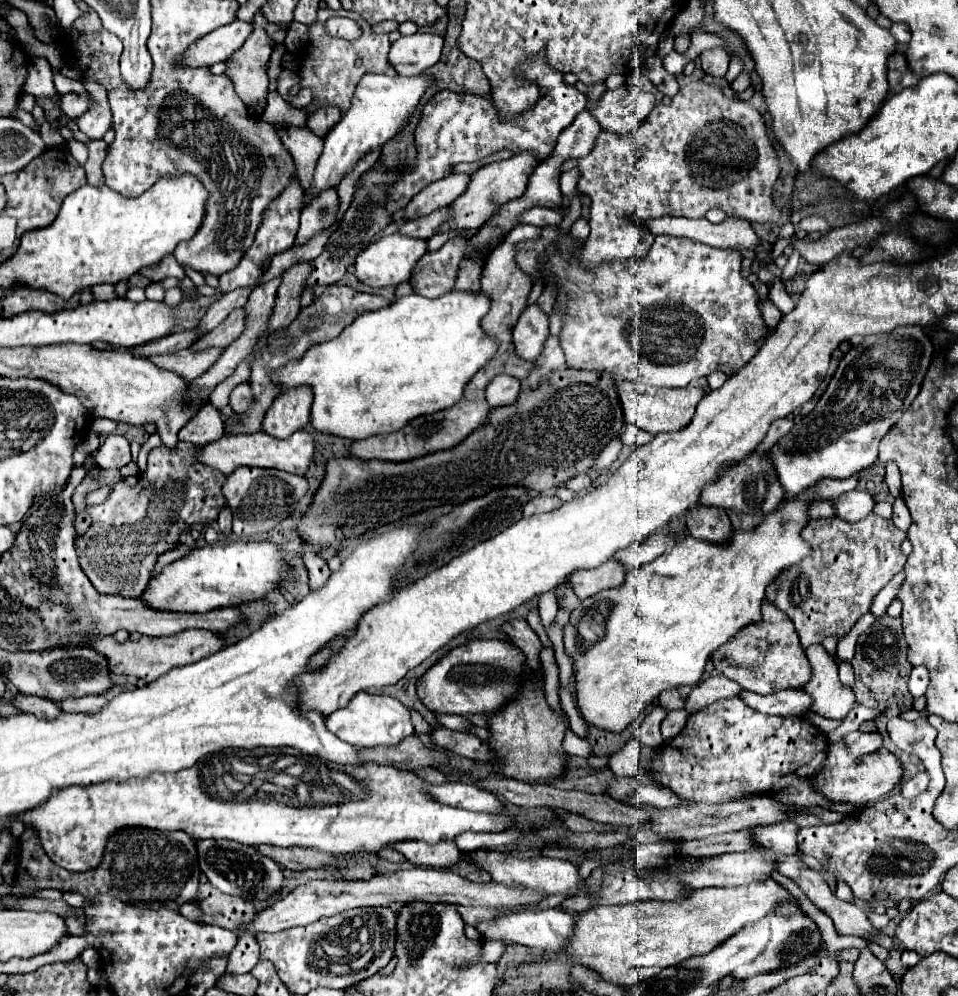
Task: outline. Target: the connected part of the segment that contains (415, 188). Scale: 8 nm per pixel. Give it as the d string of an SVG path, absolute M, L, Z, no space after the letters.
M536 58L532 64L526 64L523 68L523 78L536 82L540 88L548 88L548 94L542 96L532 108L518 114L514 120L500 120L490 96L474 96L474 94L456 94L450 90L442 90L424 106L422 118L416 126L416 150L418 160L414 162L414 168L410 172L404 172L394 182L394 188L386 192L386 208L390 212L400 210L408 204L412 196L416 196L424 186L446 178L452 174L452 168L460 162L480 162L482 158L498 152L498 150L512 150L512 152L538 152L538 162L546 160L550 152L554 152L554 144L564 128L568 128L574 122L574 116L586 108L586 96L576 90L576 86L566 86L562 82L562 72L550 70L550 66L544 64L544 60Z

